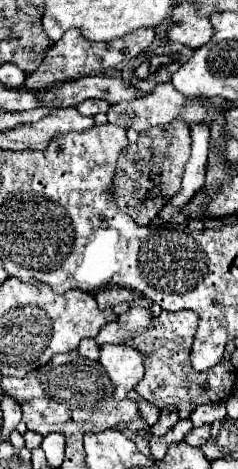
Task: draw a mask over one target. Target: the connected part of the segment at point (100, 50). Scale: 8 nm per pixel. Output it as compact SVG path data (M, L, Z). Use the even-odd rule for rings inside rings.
M72 28L60 38L60 42L54 42L50 46L50 50L48 50L46 58L42 60L40 68L26 78L26 88L34 90L34 92L40 92L40 90L48 90L50 86L54 86L58 82L76 80L76 78L82 78L82 76L90 76L90 72L112 68L112 66L116 66L124 60L136 58L142 50L146 50L152 44L152 40L154 40L154 30L152 28L134 30L128 36L116 38L112 42L90 42L80 34L80 30Z

